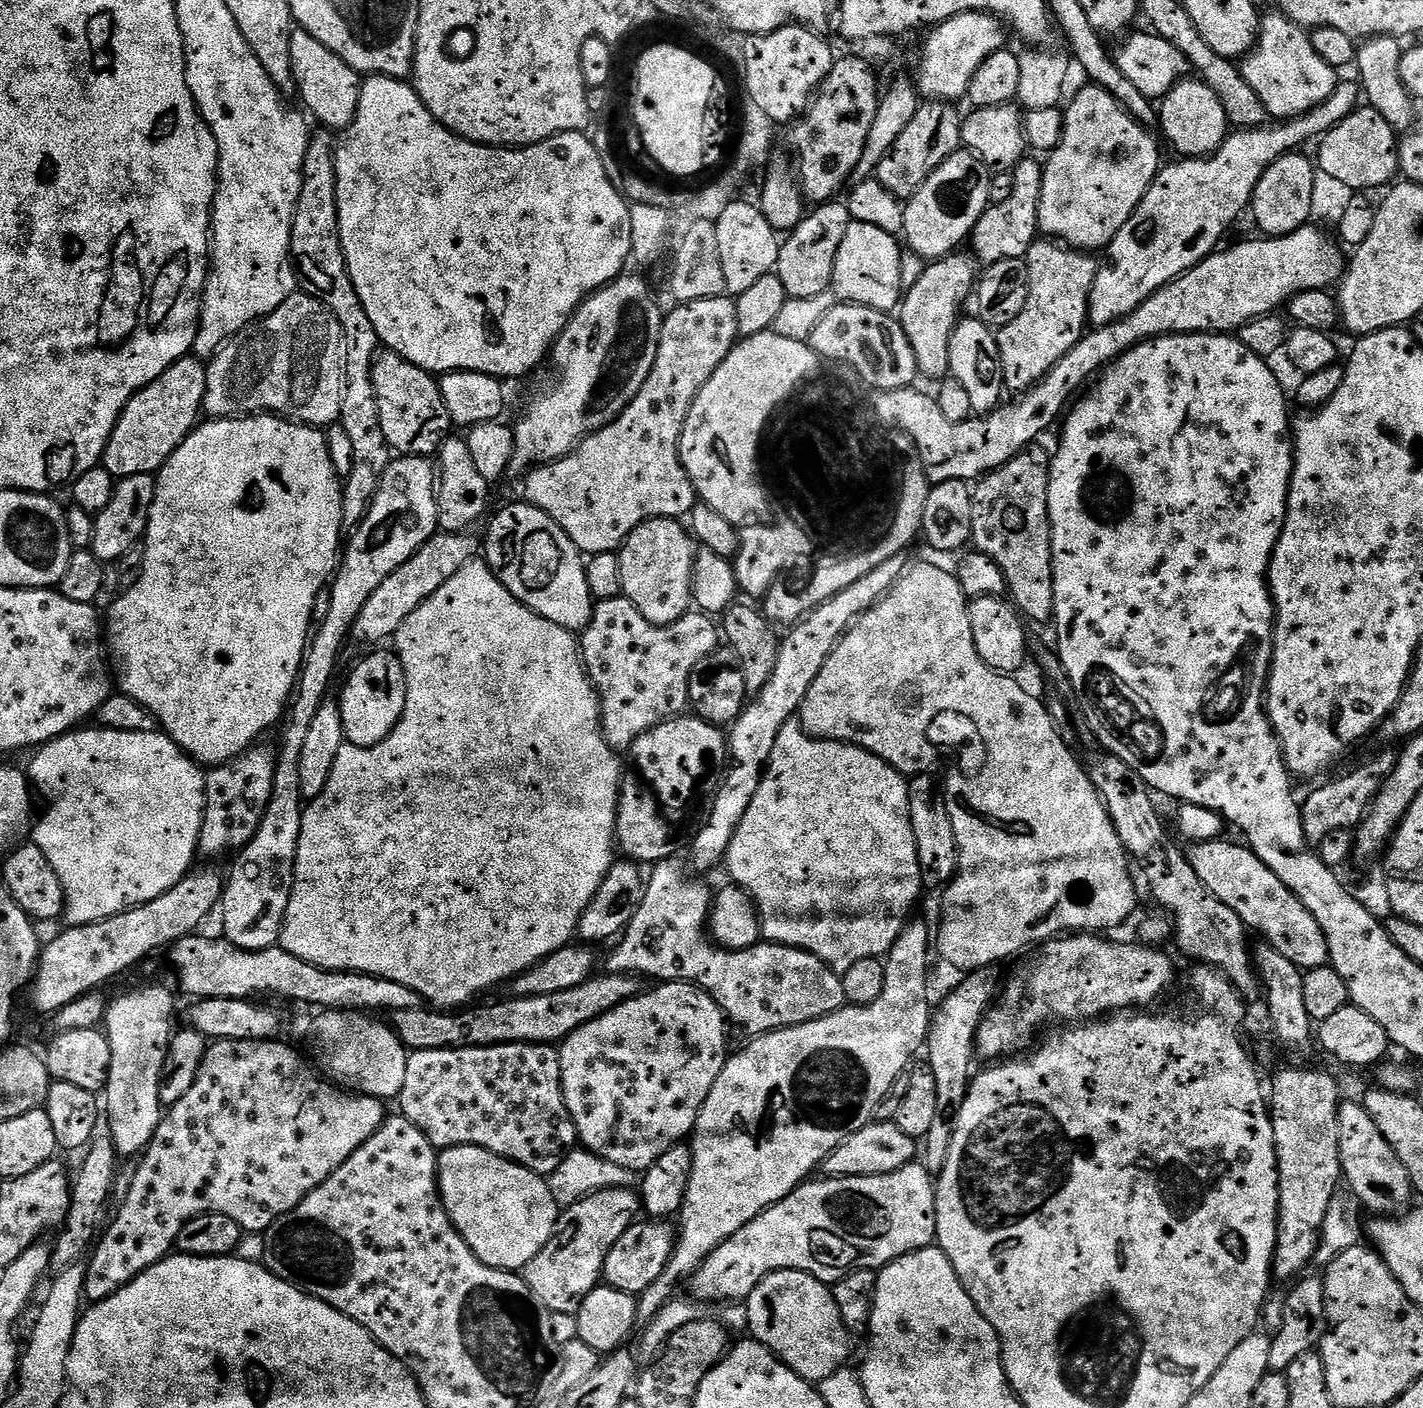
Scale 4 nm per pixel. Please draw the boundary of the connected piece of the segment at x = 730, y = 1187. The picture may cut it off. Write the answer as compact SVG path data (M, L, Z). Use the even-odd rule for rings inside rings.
M919 918L909 920L902 930L902 934L898 934L895 946L887 954L884 966L886 970L886 986L882 986L882 994L875 1002L845 1006L839 1008L837 1012L831 1012L822 1018L818 1018L814 1022L802 1022L798 1026L774 1030L773 1032L767 1032L764 1036L749 1039L745 1043L748 1045L741 1052L733 1051L728 1059L724 1061L722 1074L718 1074L718 1082L714 1082L714 1086L710 1090L710 1094L700 1111L700 1117L696 1123L696 1131L690 1137L692 1169L690 1170L690 1182L686 1190L684 1205L680 1207L678 1213L680 1224L678 1223L676 1249L666 1266L666 1270L662 1270L660 1277L645 1292L639 1293L638 1316L641 1321L653 1320L666 1307L669 1300L673 1299L674 1292L672 1292L672 1288L678 1287L680 1280L687 1281L692 1273L703 1264L704 1259L715 1248L722 1246L722 1242L726 1242L726 1238L738 1234L738 1230L742 1230L742 1226L746 1226L746 1222L758 1218L758 1214L762 1214L770 1206L782 1202L782 1198L790 1195L799 1184L805 1183L815 1173L812 1172L815 1168L817 1171L823 1165L827 1156L843 1140L850 1138L850 1134L862 1130L867 1124L871 1124L877 1119L881 1102L890 1094L894 1082L898 1082L898 1078L905 1075L906 1069L913 1063L914 1057L912 1055L919 1048L921 1051L925 1047L928 1038L928 1030L934 1015L933 1009L931 1007L928 1009L928 948L930 952L930 945L933 943L933 940L933 929L931 927L928 929L926 921L919 920Z

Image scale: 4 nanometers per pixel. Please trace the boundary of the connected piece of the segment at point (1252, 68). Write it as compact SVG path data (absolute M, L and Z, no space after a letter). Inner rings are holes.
M1283 12L1269 13L1260 21L1260 39L1255 49L1243 57L1239 70L1262 98L1269 117L1283 122L1321 108L1336 92L1338 72L1318 58L1318 50L1314 50L1311 35L1305 29Z

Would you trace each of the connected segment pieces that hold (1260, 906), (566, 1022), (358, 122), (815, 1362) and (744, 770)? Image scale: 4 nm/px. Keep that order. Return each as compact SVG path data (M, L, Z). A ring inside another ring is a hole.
M1228 838L1192 844L1187 849L1190 866L1194 866L1194 874L1206 882L1206 886L1214 893L1214 898L1226 902L1244 925L1253 933L1256 932L1263 943L1270 945L1282 958L1294 962L1301 970L1323 968L1328 964L1328 947L1326 934L1322 934L1322 926L1314 922L1314 914L1302 906L1302 902L1291 890L1254 854L1252 849L1243 843L1231 844Z
M605 971L582 982L582 986L574 986L574 990L558 990L558 994L512 996L497 1004L484 1004L481 1008L468 1006L463 1010L437 1010L431 1006L398 1010L391 1013L390 1027L405 1048L413 1052L443 1048L481 1048L495 1044L556 1046L574 1034L574 1030L586 1026L586 1022L639 996L642 991L640 984L641 977L635 974Z
M370 76L370 77L367 77L367 79L365 79L365 80L364 80L364 81L363 81L363 84L362 84L362 87L361 87L361 89L360 89L360 105L359 105L359 106L358 106L358 110L357 110L357 111L356 111L356 117L355 117L355 118L354 118L354 122L353 122L353 123L352 123L352 125L351 125L351 126L349 126L349 127L348 127L348 128L345 128L345 129L343 129L343 132L342 132L342 135L341 135L341 136L340 136L340 137L339 137L339 140L338 140L338 143L337 143L337 145L336 145L336 185L337 185L337 186L338 186L338 230L339 230L339 231L340 231L340 241L341 241L341 242L342 242L342 250L343 250L343 251L344 251L344 257L345 257L345 258L346 258L346 266L347 266L347 267L348 267L348 273L349 273L349 274L350 274L350 278L351 278L351 279L352 279L352 281L353 281L353 282L354 282L354 290L358 290L358 298L359 298L359 299L360 299L360 301L361 301L361 302L362 302L362 310L366 310L366 315L368 315L368 317L370 317L370 322L371 322L371 323L372 323L372 325L373 325L373 326L374 326L374 330L375 330L375 331L376 331L376 333L377 333L377 334L378 334L378 338L379 338L379 339L380 339L380 342L381 342L381 345L383 345L383 347L384 347L384 348L385 348L385 349L387 349L387 351L389 351L389 352L397 352L397 354L398 354L398 355L399 355L399 356L401 356L401 357L402 357L402 358L406 358L406 362L414 362L414 366L418 366L418 367L419 367L419 368L421 368L421 369L422 369L422 370L426 370L426 371L427 371L427 372L430 372L430 373L433 373L433 374L443 374L443 373L445 373L445 372L481 372L481 373L482 373L482 374L486 374L486 375L487 375L487 376L495 376L495 377L497 377L497 378L505 378L505 377L504 377L504 376L524 376L524 375L526 375L526 374L527 374L527 372L532 372L532 371L534 371L534 370L535 370L535 368L536 368L536 367L538 367L538 366L539 366L539 364L540 364L540 363L542 363L542 362L543 362L543 360L544 360L544 363L545 363L545 361L547 361L547 360L548 360L548 359L549 359L549 356L550 356L550 353L551 353L551 351L552 351L552 345L553 345L553 344L555 344L555 342L556 342L556 340L557 340L557 338L558 338L558 337L559 337L559 336L560 336L560 335L561 335L561 334L562 334L562 330L563 330L563 329L564 329L564 328L565 328L565 326L567 326L567 325L568 325L568 319L569 319L569 318L571 318L571 317L572 317L572 316L573 316L573 314L575 314L575 312L576 312L576 308L577 308L577 307L578 307L578 305L579 305L579 304L580 304L580 303L581 303L581 302L582 302L582 301L584 301L584 300L587 300L587 299L588 299L588 297L589 297L589 296L591 296L591 295L592 295L592 293L593 293L593 292L597 292L597 291L598 291L598 290L599 290L599 288L604 288L604 287L605 287L605 286L606 286L606 285L608 285L608 284L611 284L611 283L612 283L612 281L613 281L613 280L615 280L615 279L616 279L616 277L617 277L617 276L619 276L619 275L621 275L621 273L623 273L623 272L624 272L624 271L625 271L625 268L624 268L624 263L626 263L626 262L627 262L627 263L629 263L629 260L630 260L630 257L631 257L631 254L632 254L632 243L631 243L631 242L630 242L630 204L629 204L629 201L627 201L627 200L625 200L625 198L624 198L624 196L623 196L623 195L622 195L622 194L621 194L621 192L620 192L620 191L619 191L619 190L618 190L618 189L617 189L617 188L615 188L615 187L614 187L614 186L613 186L613 184L612 184L612 183L611 183L611 182L610 182L610 178L609 178L609 177L608 177L608 175L607 175L607 174L606 174L606 166L602 166L602 158L601 158L601 157L600 157L600 155L599 155L599 154L598 154L598 150L597 150L597 149L596 149L596 146L595 146L595 143L593 143L593 141L592 141L592 140L591 140L591 139L589 139L589 140L587 140L587 138L586 138L586 137L587 137L587 135L585 135L585 133L584 133L584 132L560 132L560 133L558 133L558 135L556 135L556 136L551 136L551 138L549 138L549 139L548 139L548 140L543 140L543 141L542 141L542 142L538 142L538 143L537 143L537 144L531 144L531 145L530 145L530 146L526 146L526 147L525 147L525 148L490 148L490 147L488 147L488 145L487 145L487 144L475 144L475 143L474 143L474 142L470 142L470 141L469 141L469 140L464 140L464 139L462 139L462 138L461 138L461 137L460 137L460 136L459 136L459 135L458 135L458 134L454 134L454 133L453 133L453 132L451 132L451 130L449 130L449 129L448 129L448 128L447 128L447 127L446 127L446 126L442 126L442 122L438 122L438 121L437 121L437 120L436 120L436 119L435 119L435 118L434 118L434 114L430 114L430 110L426 110L426 106L425 106L425 105L424 105L424 103L423 103L423 102L422 102L422 98L421 98L421 97L420 97L420 95L418 95L418 93L417 93L417 92L416 92L416 90L415 90L415 87L413 87L413 85L412 85L412 84L411 84L411 83L408 83L408 82L405 82L405 81L404 81L404 80L396 80L396 79L395 79L395 78L394 78L394 77L393 77L393 76Z
M771 1272L748 1296L748 1327L751 1339L764 1344L800 1375L803 1380L819 1382L845 1367L850 1334L838 1314L831 1287L805 1272Z
M895 556L882 562L878 570L870 570L870 574L858 578L854 586L846 586L846 590L834 594L834 598L822 602L822 606L818 606L803 620L787 629L788 637L785 635L781 639L778 666L774 666L770 682L766 682L761 692L755 693L754 699L727 733L730 753L728 770L720 787L716 789L712 808L701 823L700 831L695 833L691 841L691 867L697 873L710 871L719 860L721 863L727 857L730 842L742 822L742 814L750 810L750 802L754 802L754 794L758 794L758 786L762 782L764 770L768 767L774 742L778 742L782 726L799 713L800 704L806 698L814 678L818 678L818 670L826 666L826 658L830 658L849 627L872 609L883 596L888 595L888 591L900 581L906 571L904 562L904 556Z

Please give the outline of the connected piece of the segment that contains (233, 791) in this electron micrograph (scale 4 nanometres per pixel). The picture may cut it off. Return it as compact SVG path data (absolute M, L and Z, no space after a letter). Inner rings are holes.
M257 742L241 756L207 769L204 777L204 817L198 849L201 857L235 853L254 838L260 819L266 814L266 806L270 806L278 755L275 747L264 743Z

